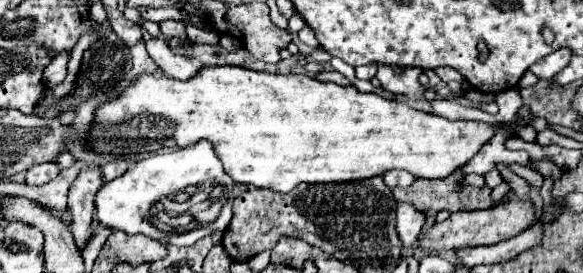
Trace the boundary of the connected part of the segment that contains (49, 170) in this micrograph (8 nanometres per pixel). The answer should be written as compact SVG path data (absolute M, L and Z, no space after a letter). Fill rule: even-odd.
M54 161L42 163L42 165L36 165L36 167L28 169L26 183L28 185L44 185L44 183L52 181L58 173L60 173L60 165L58 163L54 163Z

